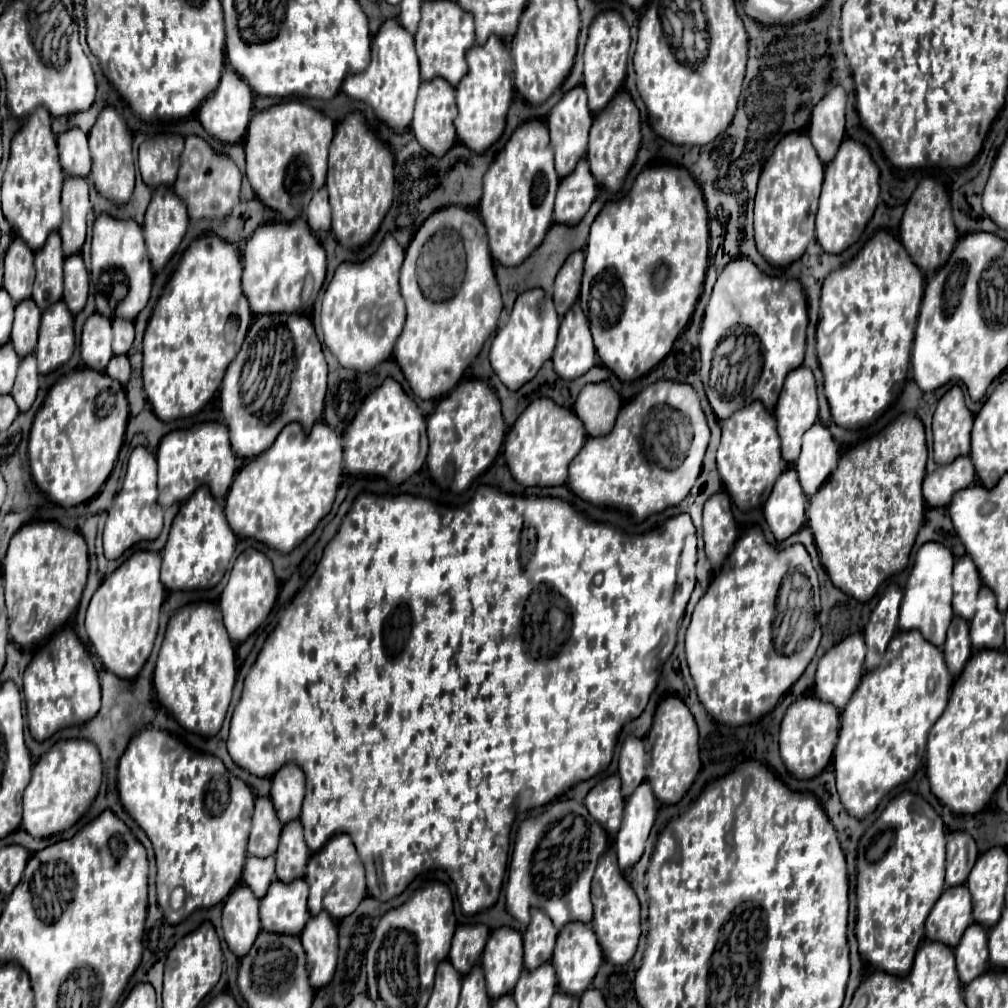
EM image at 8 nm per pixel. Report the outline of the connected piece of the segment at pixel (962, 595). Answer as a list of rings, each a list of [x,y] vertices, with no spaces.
[[[968,555],[956,559],[954,565],[954,615],[960,615],[962,619],[972,619],[976,613],[976,595],[980,591],[980,575],[976,571],[976,565]]]

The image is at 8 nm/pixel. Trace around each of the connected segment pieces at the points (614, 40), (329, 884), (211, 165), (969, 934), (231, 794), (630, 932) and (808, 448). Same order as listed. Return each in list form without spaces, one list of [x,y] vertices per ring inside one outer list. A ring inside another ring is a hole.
[[[604,11],[600,13],[588,33],[584,49],[584,89],[588,93],[588,105],[594,113],[602,111],[608,105],[608,99],[620,91],[626,77],[626,63],[630,51],[630,29],[620,13]]]
[[[350,835],[332,837],[318,853],[310,857],[306,881],[310,885],[308,909],[312,917],[316,917],[320,911],[328,911],[334,921],[340,921],[352,915],[352,911],[356,911],[360,901],[366,897],[366,879],[364,879],[364,865],[356,853]]]
[[[196,135],[186,137],[186,147],[182,153],[182,167],[174,183],[176,195],[188,207],[190,219],[224,219],[232,213],[232,207],[240,201],[242,173],[230,157],[218,155],[212,147]]]
[[[970,925],[960,945],[954,949],[956,971],[962,985],[982,975],[988,969],[988,933],[980,925]]]
[[[154,729],[138,733],[128,749],[124,751],[118,765],[118,791],[120,801],[128,815],[142,827],[142,831],[152,841],[158,865],[156,891],[158,905],[170,925],[182,923],[196,909],[210,909],[222,903],[232,887],[240,883],[242,869],[246,863],[246,843],[250,835],[250,821],[254,811],[254,793],[242,781],[230,775],[224,763],[212,755],[200,755],[186,747],[184,743],[174,741],[170,735]],[[182,887],[186,891],[186,901],[180,911],[172,911],[170,893]]]
[[[612,847],[598,861],[598,867],[592,879],[592,903],[594,903],[592,931],[598,937],[604,957],[616,965],[628,963],[634,957],[638,939],[640,939],[640,903],[630,883],[622,877],[616,863],[616,853]]]
[[[814,423],[802,439],[802,453],[794,463],[800,485],[808,497],[812,497],[836,471],[840,459],[840,447],[832,439],[830,431],[822,423]]]

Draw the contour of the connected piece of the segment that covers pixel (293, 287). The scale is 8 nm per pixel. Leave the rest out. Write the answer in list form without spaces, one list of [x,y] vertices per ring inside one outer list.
[[[296,219],[290,223],[266,223],[258,227],[244,245],[242,265],[244,265],[242,289],[254,315],[270,315],[272,311],[308,313],[326,277],[326,253],[318,243],[318,239],[310,233],[308,223],[304,219]]]

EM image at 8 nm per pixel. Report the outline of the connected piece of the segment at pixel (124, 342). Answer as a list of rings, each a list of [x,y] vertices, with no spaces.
[[[114,319],[112,329],[114,329],[114,341],[112,341],[114,355],[126,355],[128,349],[132,347],[132,341],[134,341],[134,323]]]

